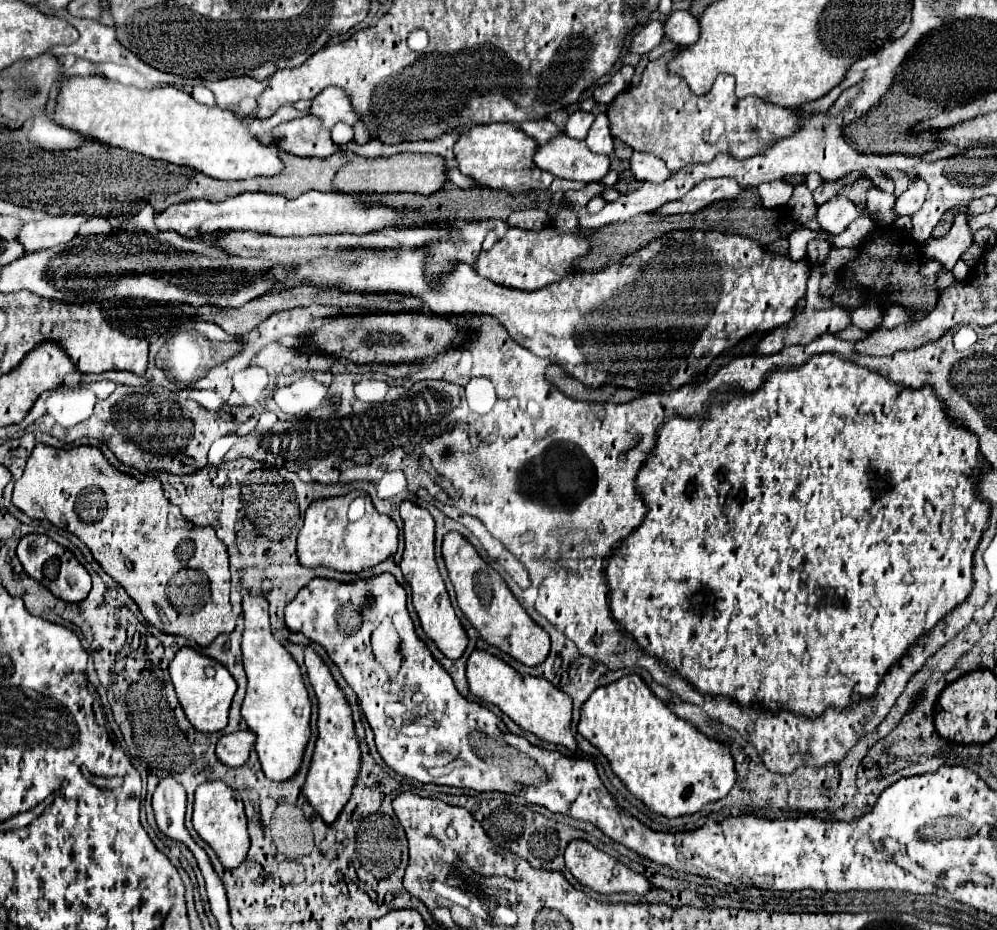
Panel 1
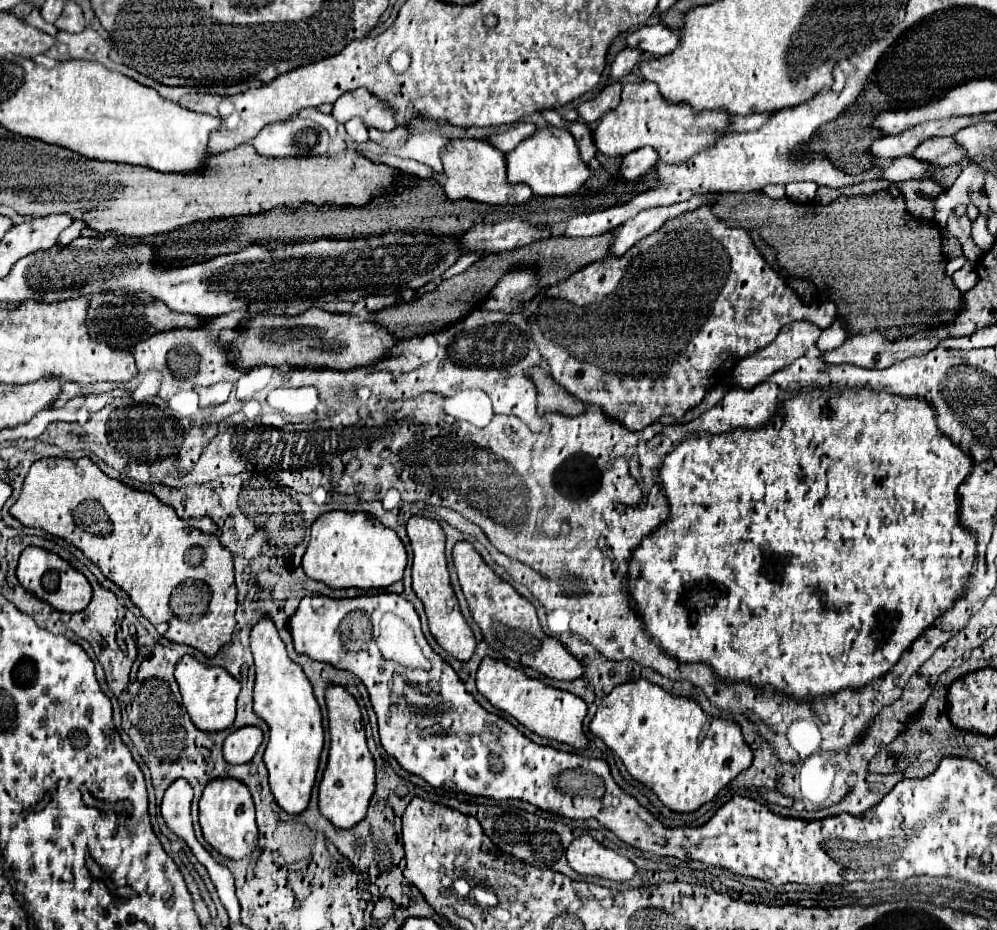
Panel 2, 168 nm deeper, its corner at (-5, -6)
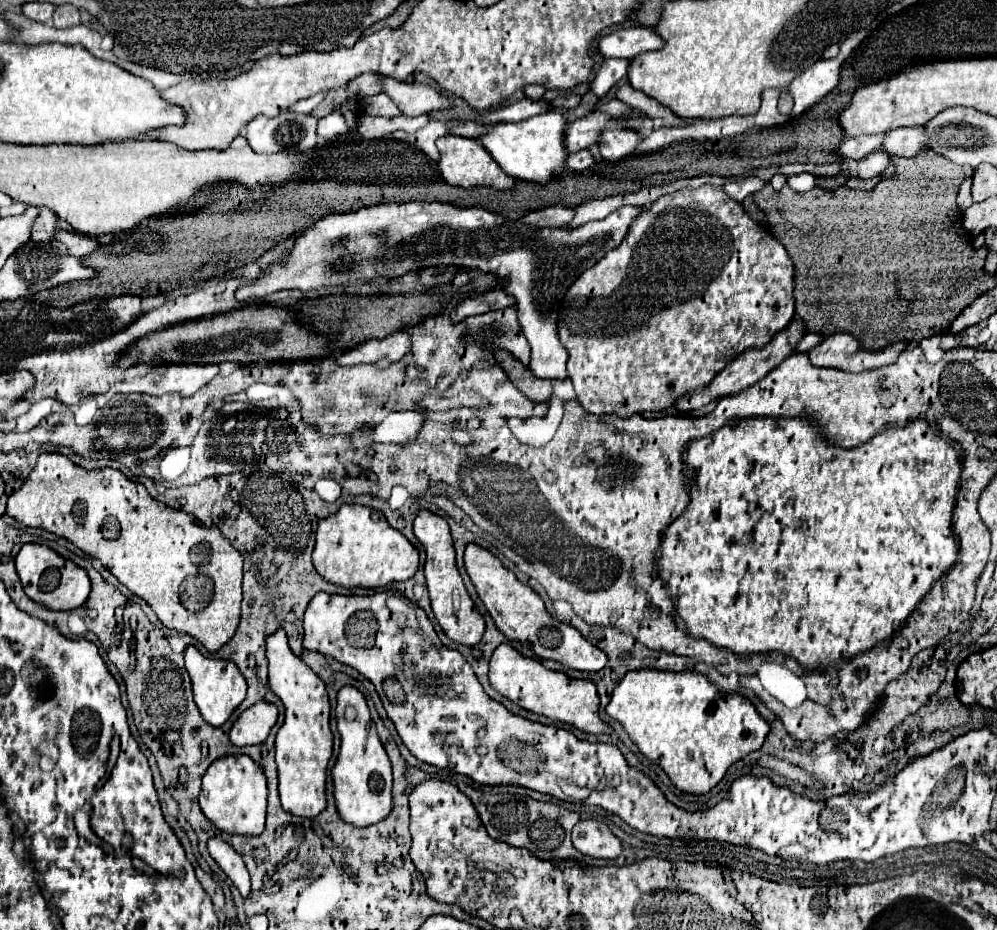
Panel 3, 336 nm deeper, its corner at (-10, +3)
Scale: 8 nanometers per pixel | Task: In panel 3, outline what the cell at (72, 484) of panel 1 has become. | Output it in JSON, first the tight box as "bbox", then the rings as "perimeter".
{"bbox":[7,452,243,652],"perimeter":[[[43,452],[37,458],[35,468],[31,470],[31,474],[27,476],[27,482],[23,482],[21,490],[15,492],[9,502],[7,502],[7,514],[13,516],[15,520],[23,522],[25,526],[33,526],[33,528],[43,528],[47,532],[53,532],[57,536],[67,538],[69,542],[73,542],[75,546],[79,546],[85,554],[91,554],[93,558],[99,558],[103,562],[103,566],[121,582],[125,584],[133,594],[137,594],[139,598],[143,598],[151,610],[157,614],[157,618],[167,626],[167,628],[175,628],[179,632],[187,632],[189,636],[197,638],[199,642],[203,642],[203,646],[209,652],[217,652],[237,630],[239,624],[239,606],[241,606],[241,576],[243,576],[243,558],[239,554],[239,550],[235,550],[231,546],[231,542],[219,532],[217,526],[201,526],[199,520],[195,520],[191,514],[183,512],[183,510],[173,510],[169,506],[163,506],[161,502],[157,502],[155,498],[149,496],[147,488],[139,482],[129,480],[121,470],[113,470],[113,468],[95,468],[95,470],[85,470],[77,464],[73,464],[65,454],[59,452]]]}

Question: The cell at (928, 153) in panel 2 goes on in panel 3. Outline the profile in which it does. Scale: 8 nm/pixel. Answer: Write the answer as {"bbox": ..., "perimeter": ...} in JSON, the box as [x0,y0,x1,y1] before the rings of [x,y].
{"bbox":[883,126,927,158],"perimeter":[[[915,126],[915,128],[899,128],[891,130],[885,134],[883,150],[893,154],[893,156],[905,156],[911,158],[919,152],[923,152],[923,142],[927,140],[925,126]]]}

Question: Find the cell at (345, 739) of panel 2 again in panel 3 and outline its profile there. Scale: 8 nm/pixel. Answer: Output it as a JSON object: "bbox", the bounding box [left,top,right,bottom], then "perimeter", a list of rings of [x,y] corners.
{"bbox":[333,686,391,828],"perimeter":[[[343,686],[337,694],[337,708],[335,708],[335,716],[337,716],[337,730],[341,734],[341,750],[337,756],[337,762],[333,766],[333,796],[335,796],[335,806],[339,816],[359,828],[371,826],[379,820],[383,820],[389,810],[391,810],[391,764],[389,758],[385,754],[385,748],[381,744],[381,740],[377,738],[377,730],[375,724],[371,724],[369,718],[369,708],[365,702],[365,696],[355,688],[355,686]]]}

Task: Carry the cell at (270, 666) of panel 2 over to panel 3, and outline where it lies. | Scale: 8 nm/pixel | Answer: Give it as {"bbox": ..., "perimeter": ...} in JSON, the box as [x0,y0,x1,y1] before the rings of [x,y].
{"bbox":[265,628,333,818],"perimeter":[[[277,628],[265,644],[269,662],[269,690],[285,706],[285,722],[275,738],[275,762],[279,768],[279,796],[285,812],[303,818],[315,818],[325,808],[325,770],[333,752],[333,734],[329,728],[329,698],[323,680],[291,652],[287,634]]]}

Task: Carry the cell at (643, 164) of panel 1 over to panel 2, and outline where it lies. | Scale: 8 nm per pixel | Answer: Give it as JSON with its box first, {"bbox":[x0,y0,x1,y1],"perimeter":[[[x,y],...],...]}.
{"bbox":[620,147,658,181],"perimeter":[[[652,147],[636,149],[636,151],[632,151],[632,153],[628,153],[628,155],[622,157],[620,173],[622,173],[624,179],[634,181],[634,179],[642,177],[650,167],[654,167],[656,159],[658,159],[658,153]]]}

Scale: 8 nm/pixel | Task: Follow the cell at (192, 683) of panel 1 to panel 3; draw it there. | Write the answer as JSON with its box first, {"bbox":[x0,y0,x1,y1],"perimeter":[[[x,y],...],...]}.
{"bbox":[185,646,245,726],"perimeter":[[[187,646],[185,650],[185,668],[191,676],[193,682],[193,696],[195,696],[195,704],[201,712],[201,716],[211,724],[211,726],[221,726],[229,720],[229,716],[233,714],[233,710],[245,700],[245,678],[239,672],[239,668],[229,662],[229,660],[215,660],[215,658],[207,658],[203,656],[195,646]]]}

